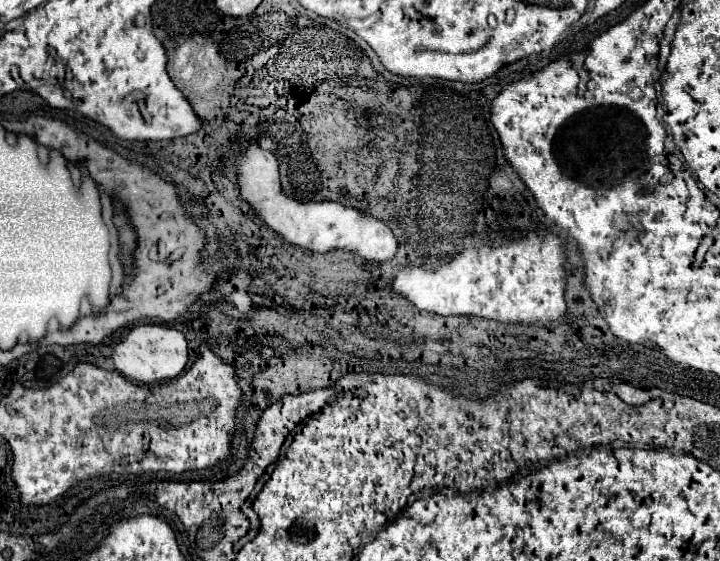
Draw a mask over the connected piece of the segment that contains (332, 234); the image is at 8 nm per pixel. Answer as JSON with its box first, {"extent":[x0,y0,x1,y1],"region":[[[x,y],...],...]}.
{"extent":[237,145,397,261],"region":[[[249,145],[237,157],[239,161],[239,187],[241,197],[265,219],[265,223],[281,233],[289,243],[313,249],[313,251],[329,251],[329,249],[345,249],[357,253],[367,261],[385,261],[393,259],[397,253],[397,239],[391,229],[375,219],[369,213],[343,207],[333,201],[323,203],[299,203],[287,199],[279,185],[279,163],[273,153],[259,149],[257,145]]]}

